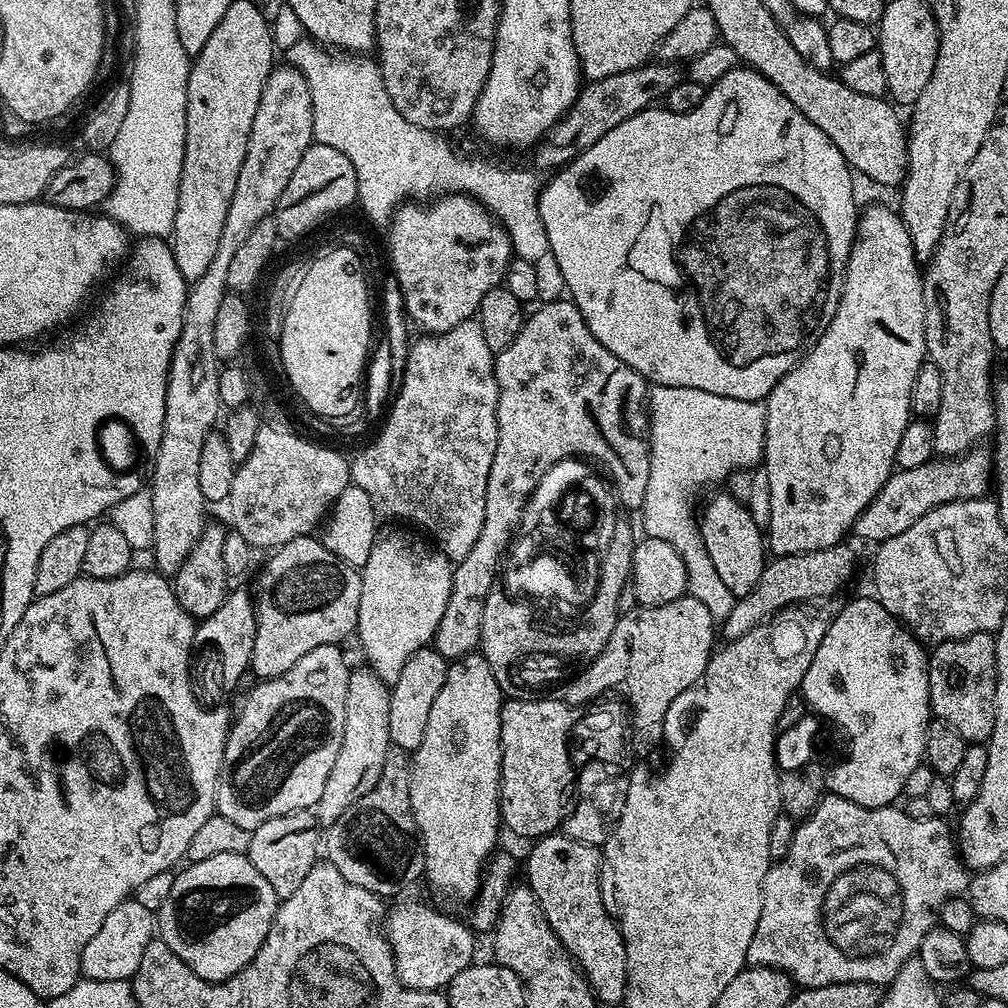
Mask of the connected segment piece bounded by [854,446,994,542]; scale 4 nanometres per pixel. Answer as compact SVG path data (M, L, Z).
M977 446L969 452L963 452L955 458L933 458L922 466L901 468L893 471L892 477L884 483L882 490L874 494L870 506L858 514L855 535L864 540L883 542L902 534L922 514L940 504L949 504L959 500L979 500L989 495L994 484L994 456L984 446Z

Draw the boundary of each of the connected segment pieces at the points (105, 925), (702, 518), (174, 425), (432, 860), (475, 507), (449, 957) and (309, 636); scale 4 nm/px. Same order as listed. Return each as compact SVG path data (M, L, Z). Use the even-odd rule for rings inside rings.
M135 898L123 900L102 922L98 934L86 942L86 950L82 950L80 971L90 980L127 980L142 963L142 954L146 954L146 946L154 939L154 914L140 905Z
M720 492L705 508L703 505L698 516L698 523L706 546L706 554L710 562L714 562L714 570L718 570L722 582L726 582L726 590L730 590L737 598L750 594L750 590L758 586L758 578L762 578L762 570L766 563L766 536L748 512L747 503L740 501L739 504L730 493Z
M273 67L272 73L262 86L262 98L258 102L258 114L254 114L254 126L250 130L246 158L242 162L242 170L238 170L238 182L234 182L234 194L227 208L226 223L222 226L222 235L218 238L218 254L214 254L206 274L191 281L182 318L182 334L174 346L172 361L168 367L166 418L162 422L162 442L156 451L156 459L150 465L150 491L154 502L154 542L150 552L151 555L156 555L155 567L164 574L174 574L182 566L182 562L186 562L190 550L194 550L194 542L198 542L206 526L206 501L202 494L202 486L198 483L198 461L206 438L213 435L215 428L212 427L215 424L217 427L222 416L222 405L218 398L220 368L214 346L214 321L218 318L218 305L230 292L226 282L230 261L234 258L235 252L242 247L242 241L254 231L254 226L258 226L258 222L269 219L275 213L278 198L282 198L282 190L286 190L298 162L302 162L302 154L306 154L308 147L314 143L312 99L308 79L297 68L283 67Z
M479 651L451 661L446 682L442 682L442 690L438 690L438 698L434 698L422 746L411 753L410 806L424 850L424 876L442 895L457 896L465 902L471 901L480 888L480 878L497 847L496 839L502 833L500 711L505 699L505 693L498 686L498 678L494 678L494 670L490 670L490 662L486 662Z
M479 319L463 320L458 326L454 326L445 332L424 334L421 340L408 352L408 361L404 364L404 377L399 377L400 393L391 401L384 417L384 426L380 429L376 439L371 444L361 447L355 453L356 461L350 464L350 480L353 485L366 490L373 503L377 517L388 520L409 520L416 528L429 532L436 539L435 547L443 552L449 560L458 562L470 554L470 546L478 542L478 534L482 534L482 518L486 518L486 482L490 482L490 466L494 463L494 450L498 446L498 382L496 381L496 361L490 346L486 346L486 334L482 334L482 326Z
M408 900L397 908L389 907L382 925L392 953L396 955L396 973L400 981L416 992L447 989L454 974L462 974L477 959L477 933L467 923L455 920L428 904Z
M312 536L294 538L271 553L260 572L260 581L254 587L256 601L256 633L252 651L251 675L260 680L269 680L286 674L310 650L327 644L339 645L349 635L355 633L358 622L358 602L360 601L360 572L355 567L340 560Z

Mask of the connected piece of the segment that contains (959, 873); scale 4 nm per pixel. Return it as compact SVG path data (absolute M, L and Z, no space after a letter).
M823 795L816 808L797 823L790 850L786 850L786 858L775 861L768 869L762 886L762 918L758 918L758 930L754 930L754 938L750 938L747 963L758 968L779 968L792 977L801 989L830 986L838 982L870 982L877 986L891 984L898 970L902 969L902 964L919 953L922 938L926 938L930 929L937 927L944 903L955 896L965 895L968 890L969 869L958 855L953 829L951 832L944 823L943 819L935 816L925 820L910 818L907 810L900 806L867 808L841 796Z

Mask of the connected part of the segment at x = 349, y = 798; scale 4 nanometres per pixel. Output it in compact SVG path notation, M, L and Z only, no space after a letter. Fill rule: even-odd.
M353 667L346 686L346 726L342 730L342 746L338 746L338 758L334 758L330 778L326 778L322 798L314 809L321 825L335 824L347 808L362 798L362 794L370 794L370 790L374 790L391 747L389 685L384 684L372 668Z

